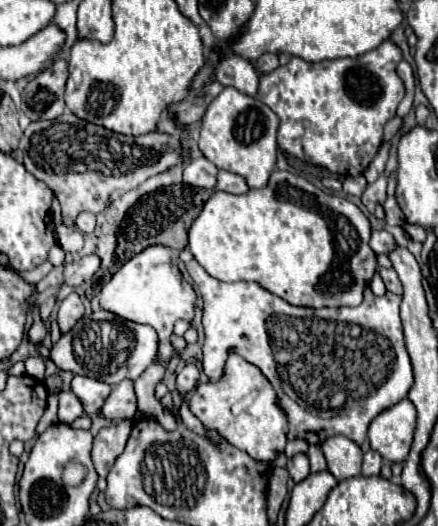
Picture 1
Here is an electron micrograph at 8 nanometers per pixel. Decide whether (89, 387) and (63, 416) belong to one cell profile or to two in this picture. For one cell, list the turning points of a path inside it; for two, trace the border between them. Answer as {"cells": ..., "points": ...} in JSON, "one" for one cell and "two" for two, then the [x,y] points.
{"cells":"two","points":[[71,389],[71,391],[78,397],[78,400],[80,400],[80,402],[82,403],[85,415]]}

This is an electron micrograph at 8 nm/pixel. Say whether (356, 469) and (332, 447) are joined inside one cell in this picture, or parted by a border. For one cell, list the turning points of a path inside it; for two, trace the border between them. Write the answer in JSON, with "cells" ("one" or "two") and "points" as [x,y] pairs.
{"cells":"one","points":[[343,460]]}

